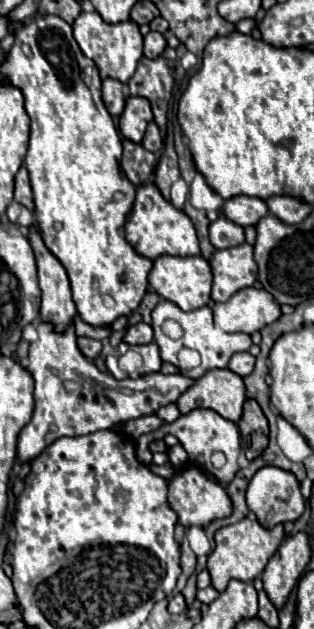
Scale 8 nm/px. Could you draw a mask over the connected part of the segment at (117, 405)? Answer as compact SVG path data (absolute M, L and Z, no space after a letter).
M38 324L38 340L30 344L28 370L34 376L34 414L20 432L18 462L32 462L48 444L62 436L82 436L124 424L142 416L156 416L158 408L174 404L194 380L184 374L144 374L136 380L116 380L108 372L100 372L76 346L74 326L64 334L56 334L52 324Z

